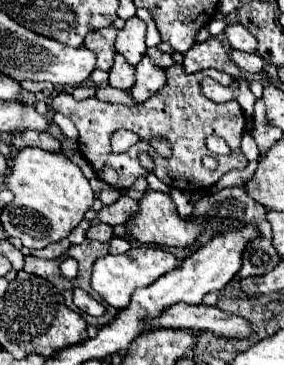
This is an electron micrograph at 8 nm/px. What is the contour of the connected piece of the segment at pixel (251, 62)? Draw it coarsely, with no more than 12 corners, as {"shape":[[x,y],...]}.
{"shape":[[233,50],[233,62],[249,72],[259,74],[265,60],[257,54]]}

